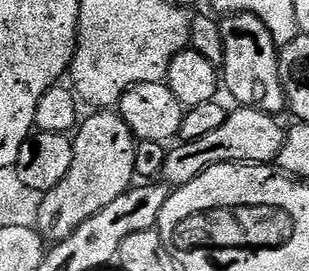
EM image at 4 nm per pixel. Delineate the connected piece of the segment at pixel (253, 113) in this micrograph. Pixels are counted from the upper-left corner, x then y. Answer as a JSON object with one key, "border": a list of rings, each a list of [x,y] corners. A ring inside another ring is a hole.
{"border":[[[237,107],[229,111],[226,122],[194,142],[180,142],[169,151],[166,166],[162,173],[163,183],[179,186],[198,178],[210,166],[215,164],[267,164],[271,165],[279,157],[286,135],[285,125],[280,125],[277,117],[262,110]]]}

